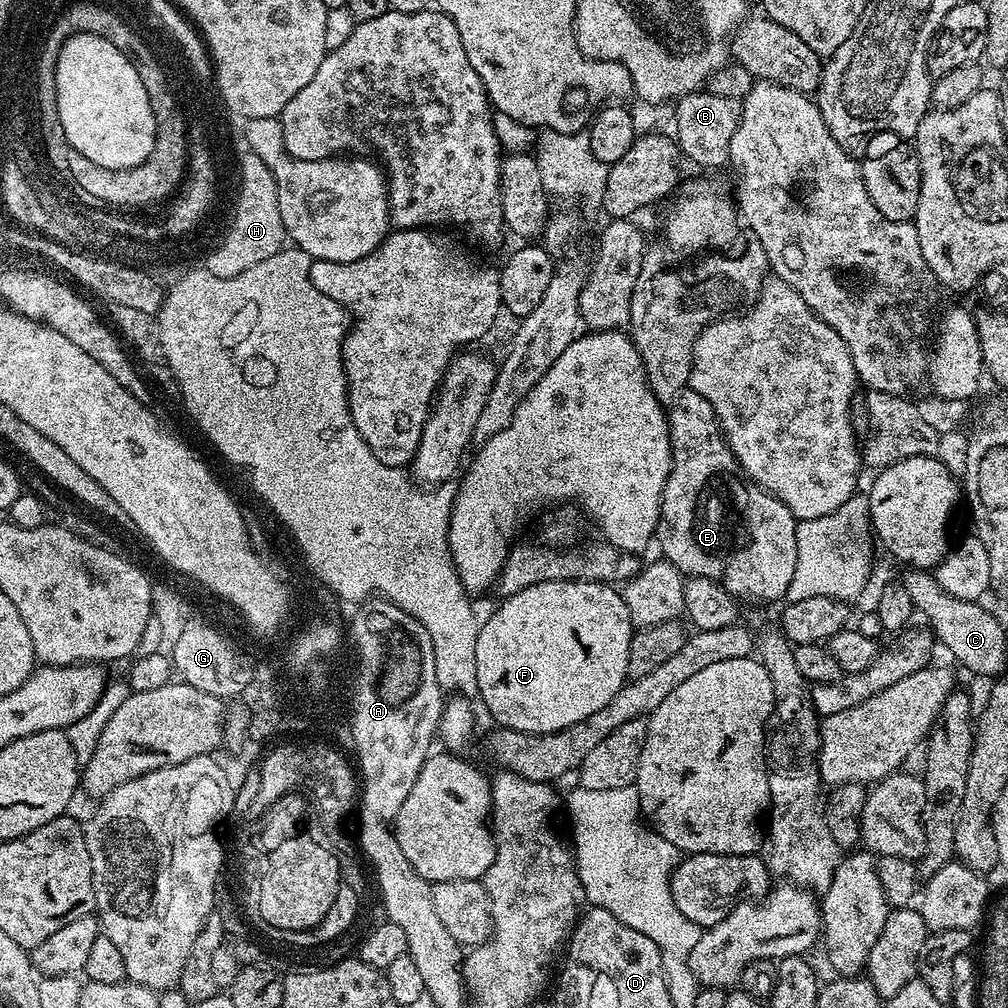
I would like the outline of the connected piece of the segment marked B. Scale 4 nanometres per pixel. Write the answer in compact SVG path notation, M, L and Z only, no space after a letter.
M707 90L691 92L675 101L676 132L674 139L685 161L693 160L704 168L720 168L728 164L728 147L734 130L738 130L741 101Z

